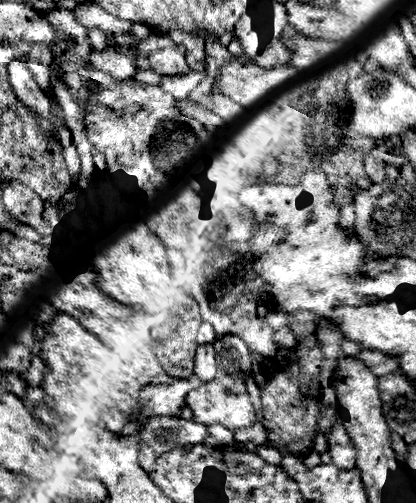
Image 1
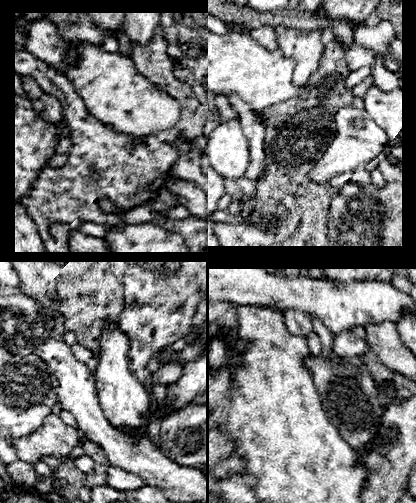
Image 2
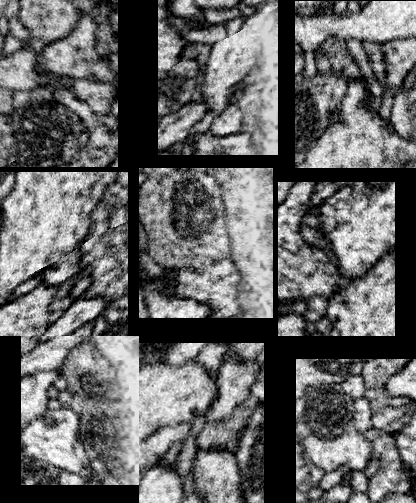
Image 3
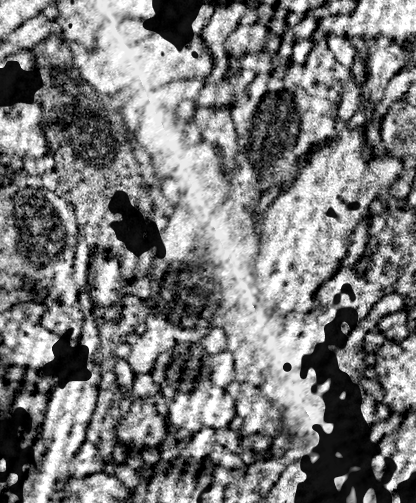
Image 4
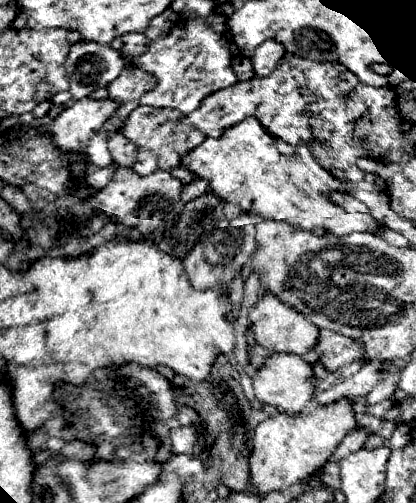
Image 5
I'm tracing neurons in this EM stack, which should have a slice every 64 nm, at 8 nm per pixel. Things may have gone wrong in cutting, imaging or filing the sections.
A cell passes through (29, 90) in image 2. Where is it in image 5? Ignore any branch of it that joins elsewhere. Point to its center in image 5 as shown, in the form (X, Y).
(265, 59)

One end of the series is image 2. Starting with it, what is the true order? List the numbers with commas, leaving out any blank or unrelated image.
2, 3, 4, 1, 5

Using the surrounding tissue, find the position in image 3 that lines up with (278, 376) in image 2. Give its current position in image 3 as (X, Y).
(358, 106)

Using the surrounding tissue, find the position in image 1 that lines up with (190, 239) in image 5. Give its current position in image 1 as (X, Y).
(225, 256)

